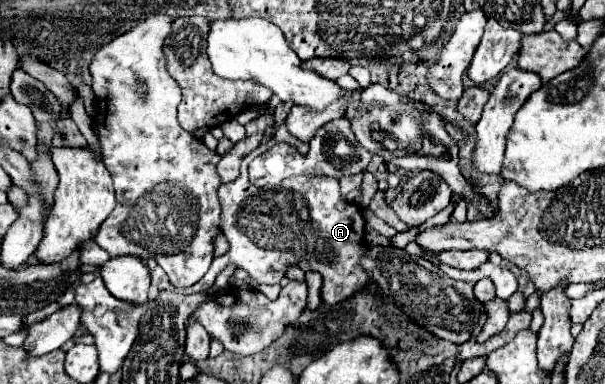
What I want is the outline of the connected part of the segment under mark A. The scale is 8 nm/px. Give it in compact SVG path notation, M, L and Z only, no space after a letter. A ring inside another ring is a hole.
M280 126L272 132L272 138L252 150L242 162L242 174L238 180L230 182L230 190L220 190L222 200L222 232L230 242L230 250L222 258L214 258L206 276L190 288L174 288L162 268L152 270L152 286L158 290L176 290L176 292L206 292L216 276L228 266L234 264L250 274L260 284L276 284L286 276L286 268L300 266L304 272L316 270L322 276L322 302L340 304L352 298L356 292L366 290L370 276L360 264L362 254L368 246L364 240L364 216L358 204L342 200L338 180L334 178L312 178L312 176L292 176L282 180L278 186L258 188L248 180L248 164L262 152L266 152L275 143L285 142L298 148L300 154L306 154L308 144L294 138L286 126Z

